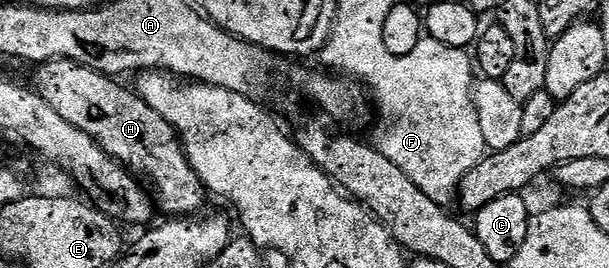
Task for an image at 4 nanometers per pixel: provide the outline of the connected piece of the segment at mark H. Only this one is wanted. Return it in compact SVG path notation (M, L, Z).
M52 60L40 65L36 72L35 91L45 99L47 106L51 106L51 110L55 110L55 114L60 114L66 122L71 122L71 126L83 130L83 134L90 136L107 155L116 158L130 172L146 181L149 179L153 183L151 192L155 197L156 207L160 211L162 208L167 214L166 217L189 218L200 213L197 211L205 204L207 189L201 183L199 174L189 161L185 149L182 148L173 124L167 122L167 118L163 118L163 114L159 114L159 110L151 110L151 106L147 106L145 99L138 96L132 87L124 88L121 82L114 77L105 76L101 72L96 72L70 60Z

